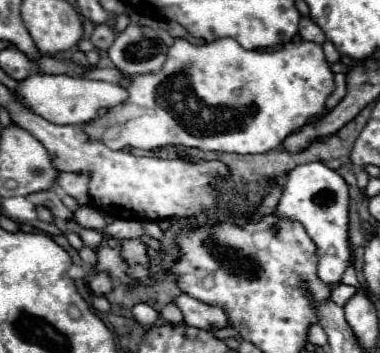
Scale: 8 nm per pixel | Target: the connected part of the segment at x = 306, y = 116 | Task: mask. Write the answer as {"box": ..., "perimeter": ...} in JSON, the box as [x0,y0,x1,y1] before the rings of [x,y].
{"box":[83,39,333,153],"perimeter":[[[175,39],[161,73],[133,77],[129,101],[91,119],[83,125],[83,131],[91,141],[99,141],[109,149],[123,149],[129,145],[151,151],[165,145],[185,145],[203,151],[267,153],[277,149],[285,137],[299,131],[311,117],[321,113],[333,87],[333,73],[325,61],[323,49],[311,41],[289,41],[277,51],[247,51],[235,39],[217,39],[203,45]]]}

